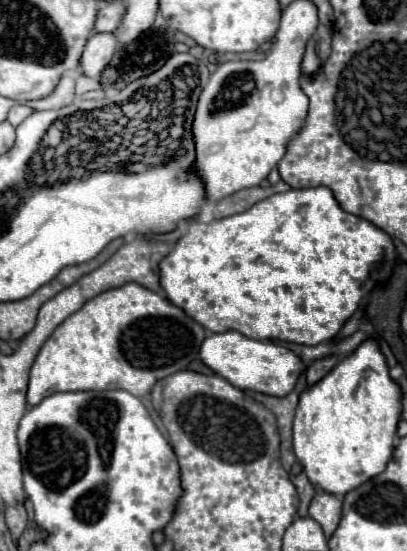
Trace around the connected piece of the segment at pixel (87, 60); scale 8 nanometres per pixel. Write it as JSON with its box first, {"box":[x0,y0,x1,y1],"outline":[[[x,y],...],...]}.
{"box":[80,33,118,77],"outline":[[[94,33],[84,49],[82,61],[80,61],[80,71],[96,77],[102,75],[102,69],[110,63],[110,57],[114,55],[118,41],[114,33]]]}

